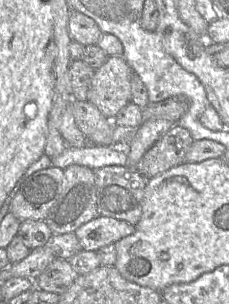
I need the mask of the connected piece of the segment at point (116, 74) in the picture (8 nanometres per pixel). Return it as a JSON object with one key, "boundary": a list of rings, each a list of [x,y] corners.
{"boundary":[[[110,56],[95,70],[87,101],[95,105],[108,119],[113,120],[118,112],[132,99],[131,78],[133,71],[123,56]]]}

